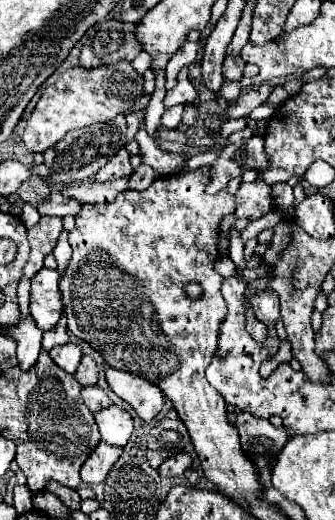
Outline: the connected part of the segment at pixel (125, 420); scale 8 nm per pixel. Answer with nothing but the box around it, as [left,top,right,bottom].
[94,406,134,446]

